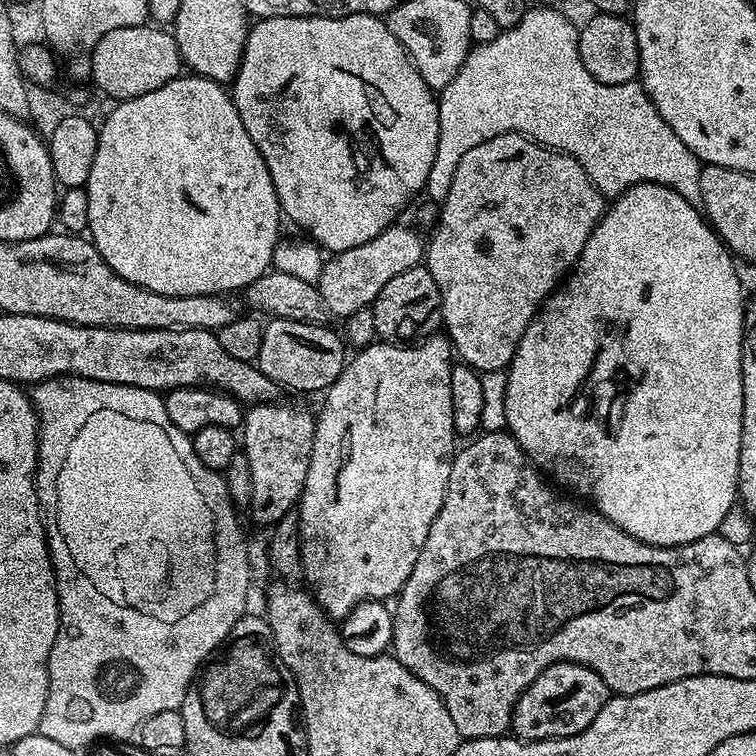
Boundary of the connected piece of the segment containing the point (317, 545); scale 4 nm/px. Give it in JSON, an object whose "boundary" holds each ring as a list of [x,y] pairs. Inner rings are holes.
{"boundary":[[[447,335],[430,336],[427,340],[421,340],[411,346],[377,342],[371,344],[369,348],[359,349],[355,355],[353,360],[351,357],[345,363],[342,374],[338,374],[335,382],[323,393],[324,405],[321,406],[320,412],[318,408],[310,466],[306,470],[306,482],[298,505],[302,576],[308,579],[307,587],[317,606],[336,622],[349,616],[354,606],[358,606],[363,600],[387,601],[388,596],[395,597],[403,590],[404,583],[414,570],[414,562],[418,562],[418,554],[422,554],[422,546],[426,546],[426,534],[430,534],[430,526],[434,526],[434,518],[438,518],[438,510],[442,510],[442,502],[446,498],[446,486],[450,482],[452,458],[458,451],[454,406],[450,402],[450,374],[454,363],[454,349]]]}

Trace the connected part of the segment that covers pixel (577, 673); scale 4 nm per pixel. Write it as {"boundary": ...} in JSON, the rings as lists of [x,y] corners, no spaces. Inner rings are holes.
{"boundary":[[[551,664],[518,698],[512,711],[511,731],[522,740],[553,740],[573,736],[590,726],[602,710],[610,690],[594,670],[581,664]]]}

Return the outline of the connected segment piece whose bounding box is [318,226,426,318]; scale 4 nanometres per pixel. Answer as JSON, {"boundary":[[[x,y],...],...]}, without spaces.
{"boundary":[[[393,226],[382,230],[378,238],[362,246],[354,246],[354,250],[338,252],[325,259],[324,266],[320,269],[318,287],[322,302],[333,317],[346,318],[354,314],[354,310],[369,307],[378,298],[378,294],[382,294],[382,286],[386,286],[390,278],[417,267],[425,259],[425,241],[420,241],[420,236],[414,229],[400,227]]]}

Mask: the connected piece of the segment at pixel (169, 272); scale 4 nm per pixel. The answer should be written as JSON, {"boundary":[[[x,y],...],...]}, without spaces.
{"boundary":[[[181,74],[150,93],[119,101],[115,107],[117,108],[105,118],[104,125],[99,125],[94,166],[90,166],[90,178],[86,185],[90,198],[87,235],[100,257],[110,266],[110,270],[126,278],[126,282],[134,282],[134,286],[142,286],[146,290],[154,290],[154,294],[167,296],[236,294],[247,288],[248,284],[258,279],[262,273],[269,271],[272,268],[274,246],[282,235],[280,199],[274,190],[270,170],[258,146],[254,146],[254,138],[246,134],[246,126],[242,126],[242,118],[238,118],[238,110],[234,106],[229,89],[219,80],[195,74]]]}

